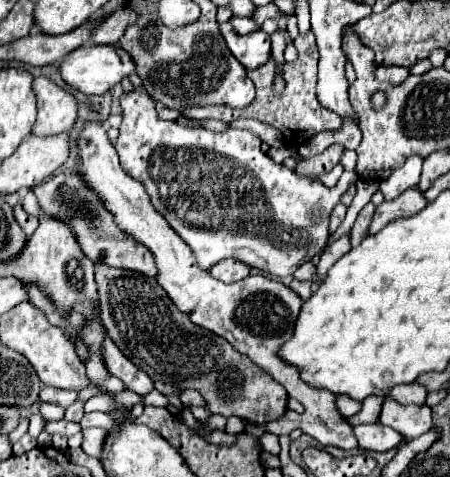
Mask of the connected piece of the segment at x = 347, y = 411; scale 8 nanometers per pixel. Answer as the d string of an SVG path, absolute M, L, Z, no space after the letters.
M342 394L342 396L336 396L336 408L340 410L342 416L352 416L360 410L360 402L354 402L350 396Z

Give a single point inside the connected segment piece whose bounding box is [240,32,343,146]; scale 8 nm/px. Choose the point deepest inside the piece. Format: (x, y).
(297, 114)

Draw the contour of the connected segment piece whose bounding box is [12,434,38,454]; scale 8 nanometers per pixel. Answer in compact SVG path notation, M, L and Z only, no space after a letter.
M24 434L24 436L22 436L22 438L12 446L12 450L14 450L14 454L24 454L24 452L32 450L36 444L38 444L38 442L36 442L34 438L30 438L28 434Z

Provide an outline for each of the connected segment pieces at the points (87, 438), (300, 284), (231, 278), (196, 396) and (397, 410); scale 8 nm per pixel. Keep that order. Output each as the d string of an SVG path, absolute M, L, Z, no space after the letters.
M88 428L88 430L84 430L82 434L84 434L82 450L84 450L88 456L98 458L98 454L100 454L100 450L102 450L102 438L106 438L106 430L102 430L102 428Z
M294 279L290 283L290 288L300 296L303 302L305 302L312 295L313 283L311 281L300 281L300 280Z
M226 258L226 260L218 262L218 264L214 264L214 266L210 268L210 274L212 274L214 278L218 278L218 280L230 284L230 282L236 282L236 280L246 278L246 276L250 274L250 270L252 270L252 268L246 266L244 262L236 260L236 258Z
M181 389L179 398L188 407L206 406L201 394L194 389Z
M390 396L384 398L382 412L378 418L380 424L394 428L408 440L418 438L420 434L428 432L432 428L432 418L430 418L430 406L402 406Z

